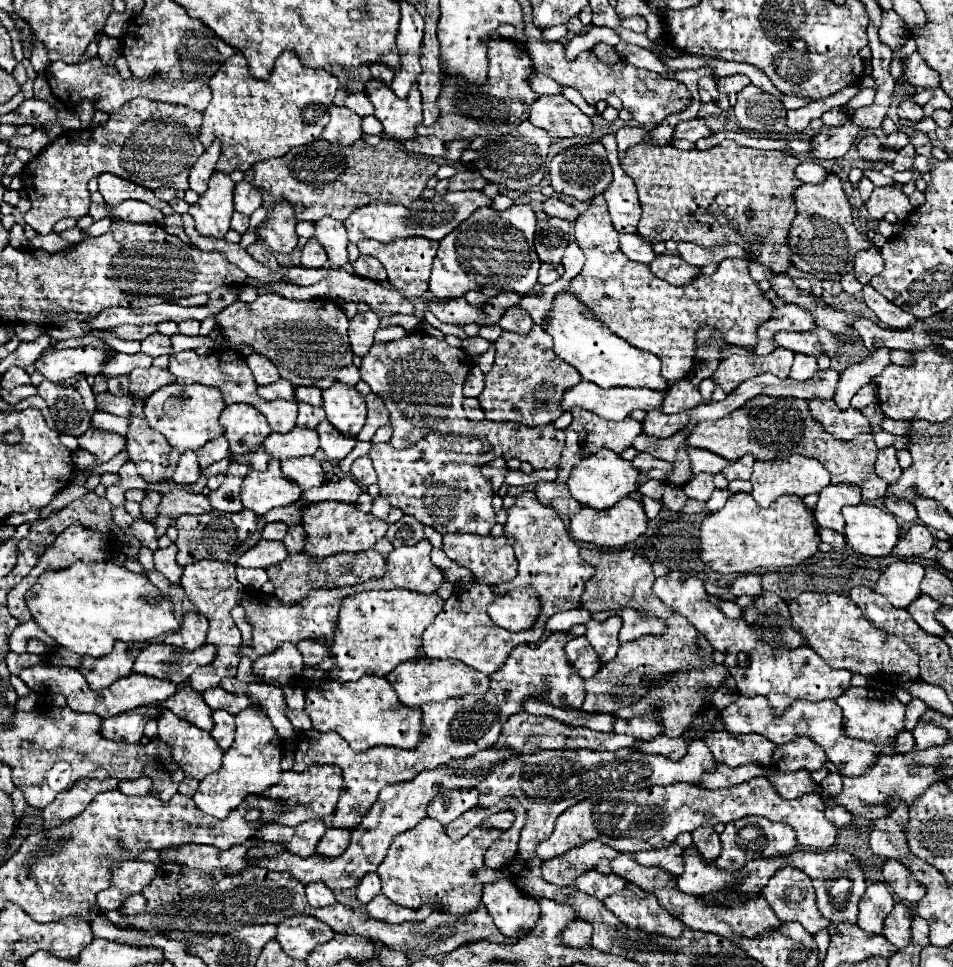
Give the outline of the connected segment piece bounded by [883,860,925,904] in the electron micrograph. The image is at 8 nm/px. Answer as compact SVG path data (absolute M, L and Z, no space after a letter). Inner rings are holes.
M887 860L887 864L883 866L883 874L885 882L901 900L917 904L925 896L925 886L919 880L915 880L909 868L905 868L899 860Z

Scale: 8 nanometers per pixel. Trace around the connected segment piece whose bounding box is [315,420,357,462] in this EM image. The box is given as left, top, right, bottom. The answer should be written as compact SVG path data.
M323 420L315 432L319 434L319 442L321 442L321 450L329 456L329 460L333 462L341 462L355 446L355 438L353 440L345 440L345 436L341 436L327 420Z

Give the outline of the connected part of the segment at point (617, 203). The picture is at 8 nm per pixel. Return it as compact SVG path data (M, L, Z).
M615 134L601 136L601 144L605 146L607 160L613 168L613 182L607 188L607 192L603 194L607 200L607 206L609 206L611 220L619 232L637 232L637 222L641 216L637 190L635 190L633 180L629 180L627 172L619 164Z

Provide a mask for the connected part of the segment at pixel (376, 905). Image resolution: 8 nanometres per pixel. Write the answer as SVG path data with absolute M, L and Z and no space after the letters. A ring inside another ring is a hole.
M384 894L376 895L368 904L366 904L367 913L381 922L389 924L403 924L403 922L421 922L425 920L433 911L433 904L426 904L417 910L403 908L399 904L393 904Z

